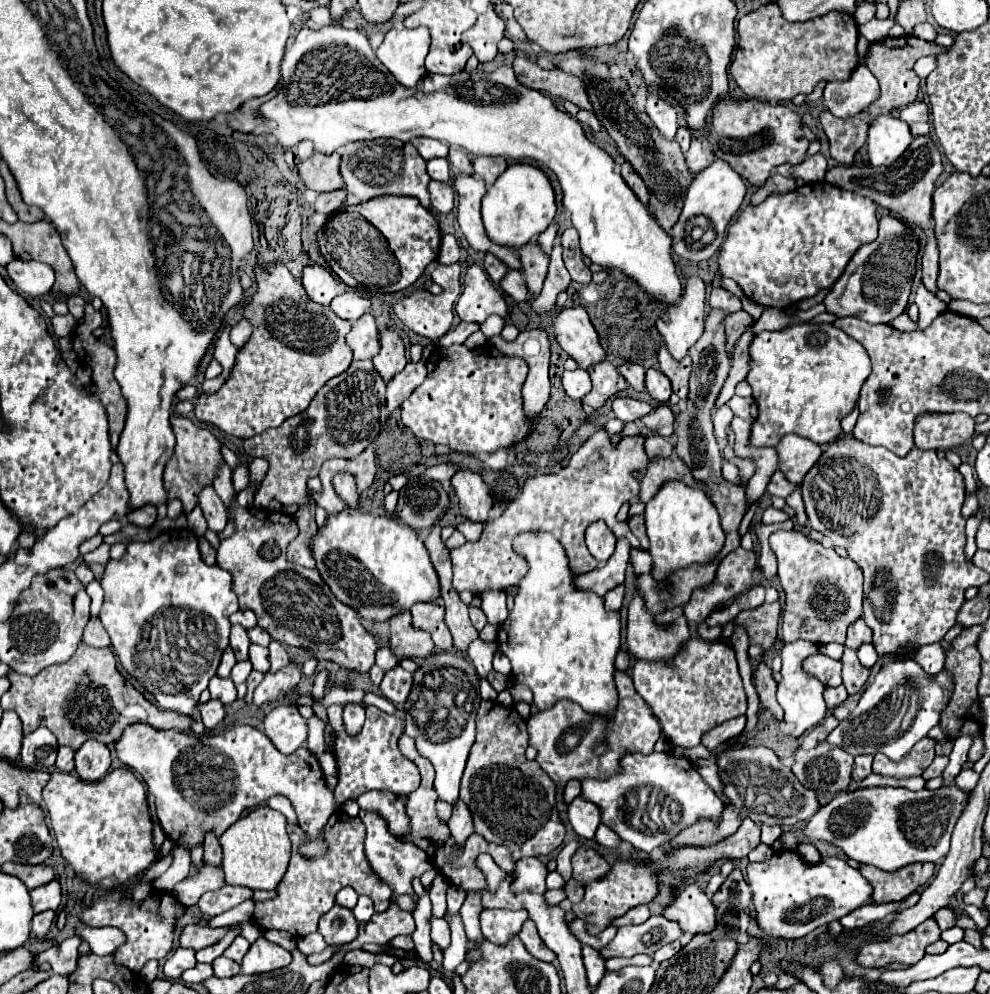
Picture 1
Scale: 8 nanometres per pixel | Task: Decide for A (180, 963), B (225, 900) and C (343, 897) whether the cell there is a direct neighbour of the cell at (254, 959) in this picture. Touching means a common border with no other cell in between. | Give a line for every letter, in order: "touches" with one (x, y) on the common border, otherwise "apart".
A: apart
B: apart
C: apart

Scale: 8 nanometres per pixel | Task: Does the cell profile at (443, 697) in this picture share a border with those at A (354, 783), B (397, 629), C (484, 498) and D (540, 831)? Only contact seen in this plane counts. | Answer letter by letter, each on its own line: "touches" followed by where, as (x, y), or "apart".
A: touches (404, 723)
B: touches (427, 656)
C: apart
D: touches (470, 749)

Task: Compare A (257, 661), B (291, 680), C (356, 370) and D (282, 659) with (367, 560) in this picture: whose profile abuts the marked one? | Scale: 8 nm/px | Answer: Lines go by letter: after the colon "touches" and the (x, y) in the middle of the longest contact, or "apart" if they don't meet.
A: apart
B: apart
C: touches (310, 547)
D: apart

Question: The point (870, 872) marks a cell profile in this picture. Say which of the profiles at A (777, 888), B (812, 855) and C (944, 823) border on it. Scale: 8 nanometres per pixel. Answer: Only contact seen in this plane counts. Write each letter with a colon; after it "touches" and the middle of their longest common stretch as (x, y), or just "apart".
A: touches (867, 881)
B: apart
C: touches (899, 868)

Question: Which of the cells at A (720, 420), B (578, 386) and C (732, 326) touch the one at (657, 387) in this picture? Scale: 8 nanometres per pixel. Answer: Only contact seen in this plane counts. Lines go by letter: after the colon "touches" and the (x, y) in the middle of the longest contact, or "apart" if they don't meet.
A: apart
B: apart
C: apart

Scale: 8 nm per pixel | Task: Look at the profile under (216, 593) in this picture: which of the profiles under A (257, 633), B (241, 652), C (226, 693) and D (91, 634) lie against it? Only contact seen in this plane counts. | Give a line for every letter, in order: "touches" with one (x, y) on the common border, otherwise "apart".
A: apart
B: touches (229, 634)
C: touches (210, 679)
D: touches (105, 631)

